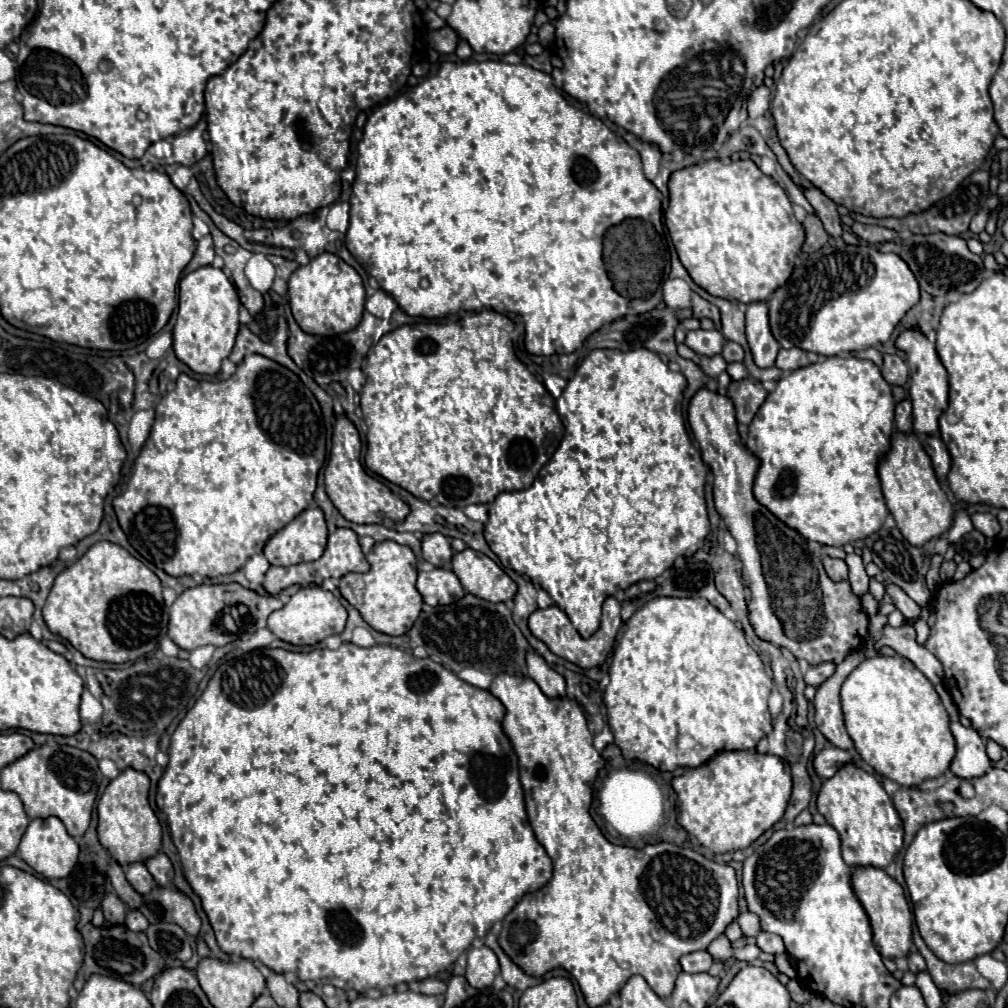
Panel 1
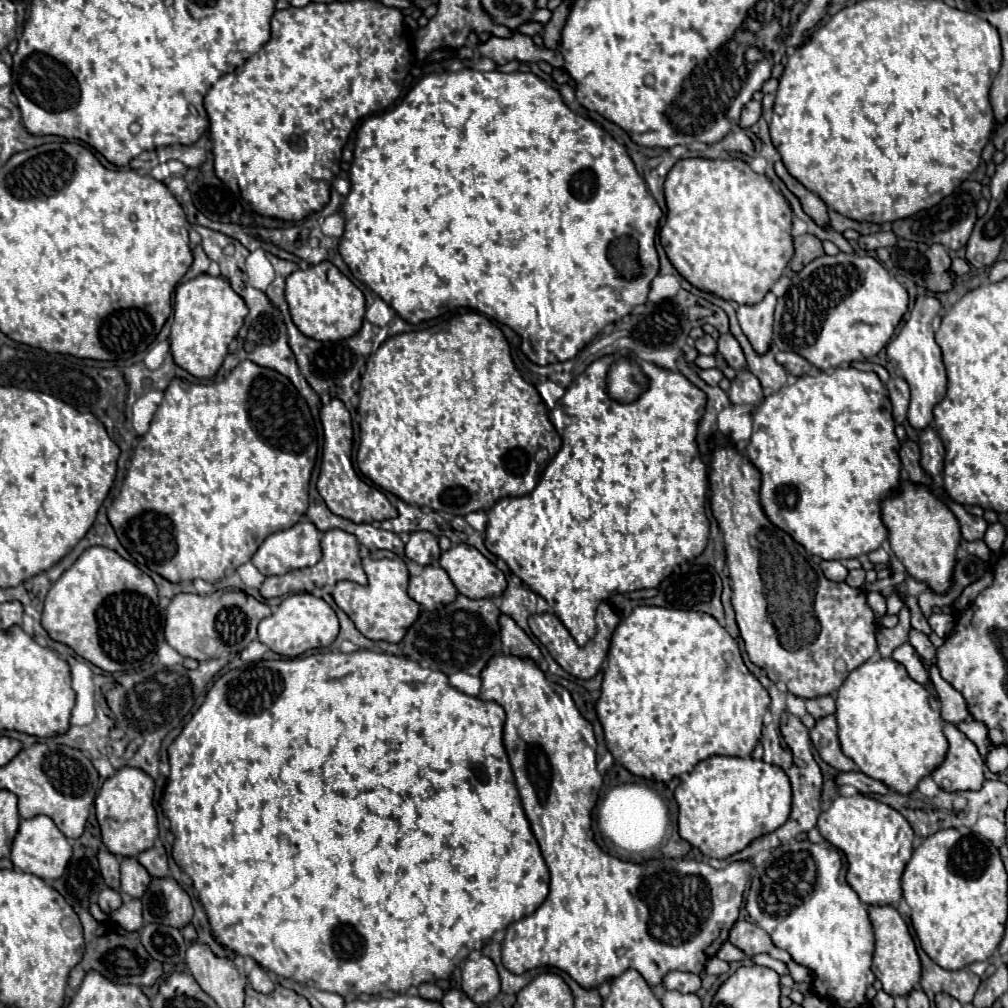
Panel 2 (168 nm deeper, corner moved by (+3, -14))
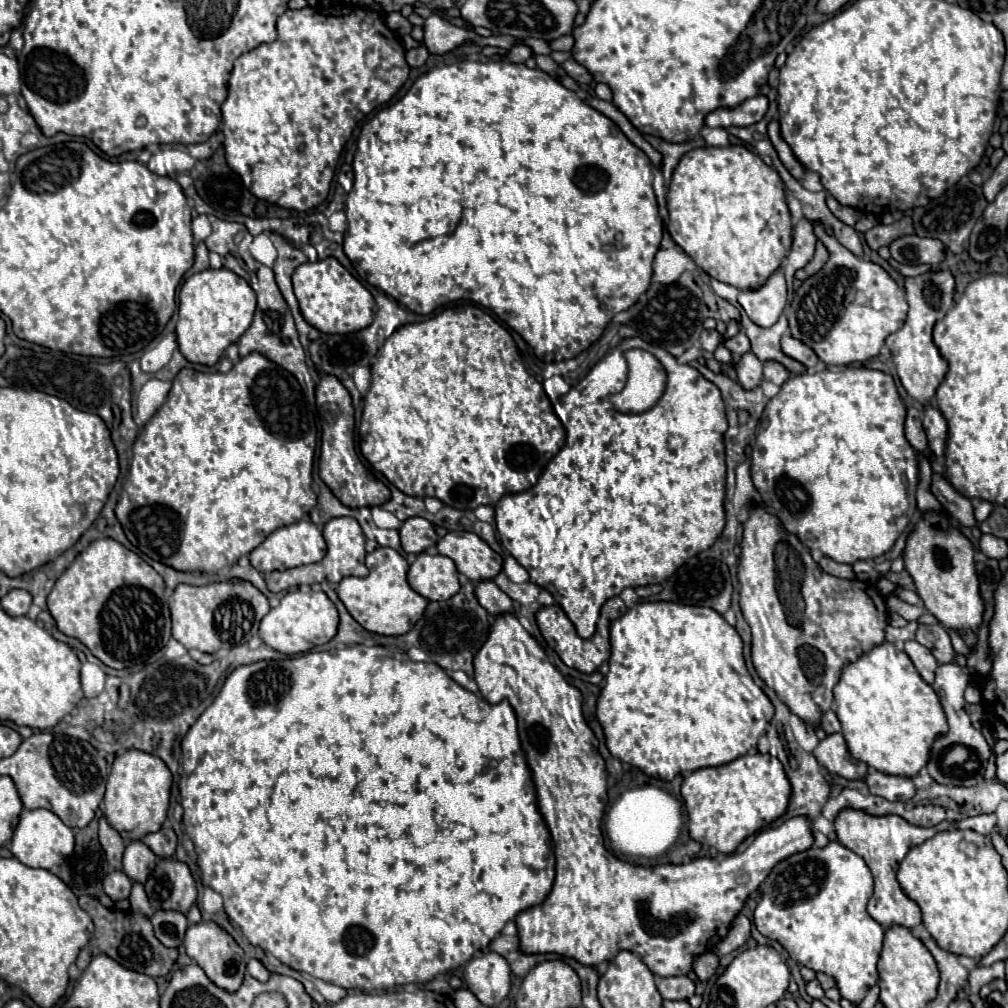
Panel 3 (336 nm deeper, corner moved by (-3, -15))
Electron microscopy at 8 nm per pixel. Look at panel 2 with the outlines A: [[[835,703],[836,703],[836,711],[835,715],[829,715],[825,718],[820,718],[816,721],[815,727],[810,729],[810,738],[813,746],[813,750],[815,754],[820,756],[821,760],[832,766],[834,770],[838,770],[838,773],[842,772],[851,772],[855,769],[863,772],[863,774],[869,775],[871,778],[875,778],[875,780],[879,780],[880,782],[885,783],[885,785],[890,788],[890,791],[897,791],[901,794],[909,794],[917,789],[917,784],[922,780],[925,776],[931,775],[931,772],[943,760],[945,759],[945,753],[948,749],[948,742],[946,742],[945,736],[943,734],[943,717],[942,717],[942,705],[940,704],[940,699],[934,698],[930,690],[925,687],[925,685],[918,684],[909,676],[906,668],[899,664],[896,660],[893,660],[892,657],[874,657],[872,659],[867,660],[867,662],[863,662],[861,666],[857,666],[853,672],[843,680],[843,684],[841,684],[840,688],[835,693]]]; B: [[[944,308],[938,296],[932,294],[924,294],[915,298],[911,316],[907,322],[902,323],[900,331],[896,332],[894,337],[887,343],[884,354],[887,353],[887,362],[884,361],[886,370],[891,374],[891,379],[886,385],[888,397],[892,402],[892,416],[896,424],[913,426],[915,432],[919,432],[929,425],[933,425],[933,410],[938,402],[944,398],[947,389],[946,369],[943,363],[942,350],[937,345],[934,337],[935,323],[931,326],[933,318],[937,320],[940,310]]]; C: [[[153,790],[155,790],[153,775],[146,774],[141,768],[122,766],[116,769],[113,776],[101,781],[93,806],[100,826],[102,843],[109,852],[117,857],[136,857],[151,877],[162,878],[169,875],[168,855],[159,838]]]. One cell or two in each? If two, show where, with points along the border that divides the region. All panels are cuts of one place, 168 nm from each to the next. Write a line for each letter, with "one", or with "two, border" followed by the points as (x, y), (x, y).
A: two, border (834, 715), (841, 750), (855, 764), (856, 768)
B: two, border (891, 376), (899, 376), (908, 385), (907, 423)
C: two, border (158, 837), (152, 846), (135, 856)

